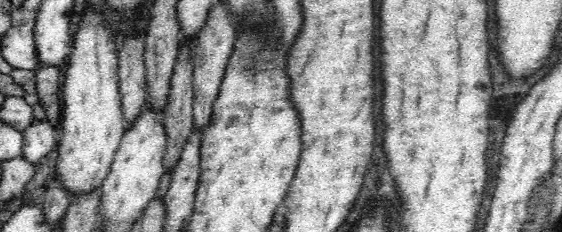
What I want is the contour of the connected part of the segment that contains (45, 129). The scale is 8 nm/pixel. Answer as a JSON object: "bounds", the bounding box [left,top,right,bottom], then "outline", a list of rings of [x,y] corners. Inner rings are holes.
{"bounds":[22,120,60,163],"outline":[[[36,120],[23,130],[24,145],[22,157],[26,158],[28,162],[35,163],[40,160],[46,154],[51,153],[54,150],[54,147],[57,146],[60,138],[56,134],[57,128],[55,125],[50,124],[47,120]]]}

